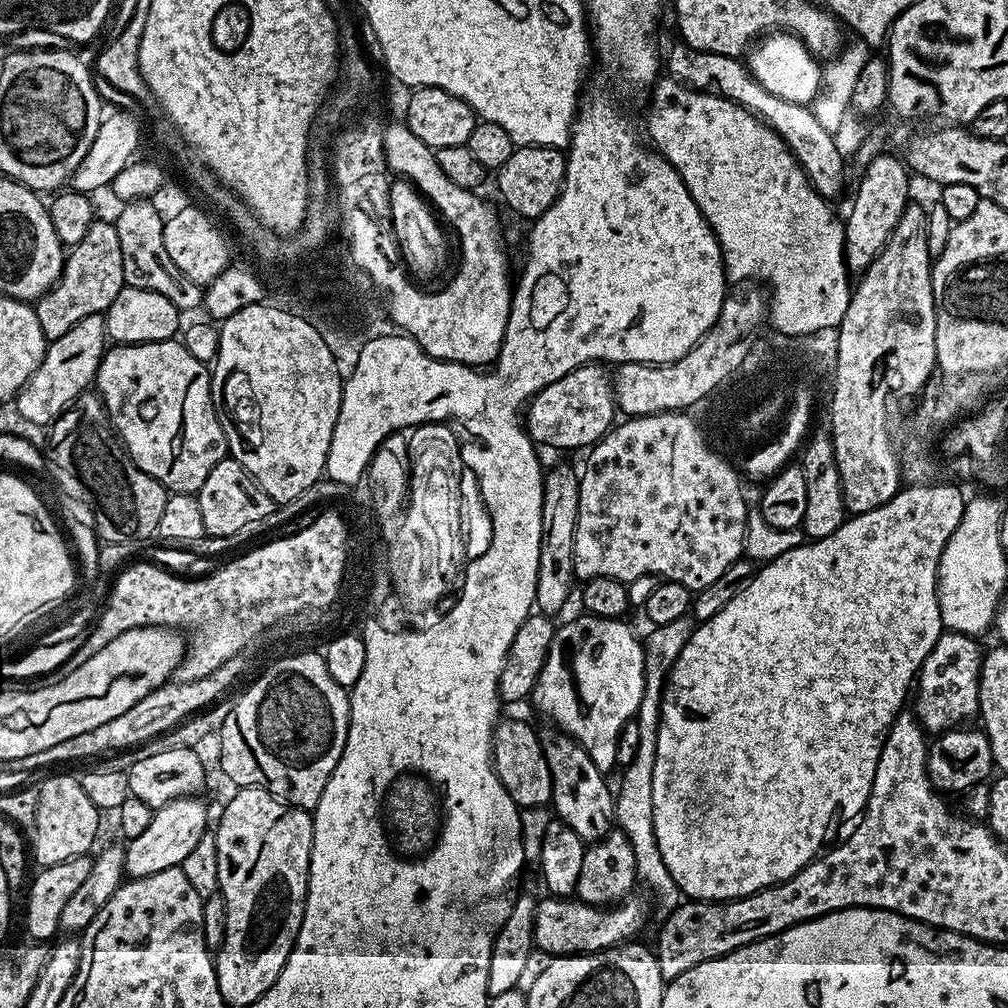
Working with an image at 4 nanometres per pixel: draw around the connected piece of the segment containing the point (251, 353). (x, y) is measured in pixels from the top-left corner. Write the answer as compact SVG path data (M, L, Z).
M261 302L258 304L251 304L250 306L242 306L242 310L238 310L234 314L230 314L223 322L219 325L220 329L220 341L218 342L218 354L216 359L210 368L210 375L212 378L212 405L216 411L216 417L218 422L222 426L224 431L224 437L228 443L228 456L231 459L236 460L243 466L243 468L251 474L252 477L256 479L256 485L259 486L262 491L268 495L277 505L282 505L286 502L290 502L291 499L298 498L304 490L310 488L316 482L322 479L326 472L326 458L328 457L328 451L330 450L330 438L334 434L334 422L338 422L338 414L340 413L340 393L342 391L342 379L340 378L337 367L334 366L334 356L330 354L329 347L323 342L322 337L318 334L317 330L314 330L314 326L309 324L309 322L304 322L302 318L296 317L294 314L288 314L284 306L278 306L275 308L274 305L268 304L269 302Z

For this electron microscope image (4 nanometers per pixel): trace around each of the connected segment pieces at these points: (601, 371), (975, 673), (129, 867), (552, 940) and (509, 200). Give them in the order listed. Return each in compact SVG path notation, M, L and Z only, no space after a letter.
M600 362L583 364L580 368L570 370L570 374L558 378L558 382L550 382L550 386L533 396L522 416L522 423L533 444L545 444L548 448L587 449L612 431L618 409L616 394L612 391L612 376L607 370Z
M944 630L938 642L934 642L934 650L925 658L914 684L914 715L929 733L939 734L967 725L971 721L968 719L979 713L980 671L985 653L980 642L977 637Z
M200 798L172 800L153 811L150 826L138 838L127 841L124 849L124 870L129 877L146 878L158 874L158 870L179 868L192 856L192 851L200 844L204 831L209 831L208 808Z
M549 895L548 900L543 898L536 901L536 913L532 923L532 938L537 949L549 952L549 957L574 956L577 954L587 954L590 952L602 952L605 948L614 948L625 942L631 941L632 936L640 928L640 923L644 920L644 908L636 901L636 898L629 898L615 906L606 908L596 908L592 904L583 904L581 900L575 898L561 898Z
M537 144L513 147L508 161L494 172L496 188L500 191L505 206L510 211L517 212L525 222L531 222L546 214L546 210L554 206L560 191L564 189L567 161L567 155L559 148Z

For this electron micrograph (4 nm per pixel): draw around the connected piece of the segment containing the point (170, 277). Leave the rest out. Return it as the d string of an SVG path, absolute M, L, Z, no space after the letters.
M151 199L130 200L114 217L118 230L118 243L122 245L122 270L124 282L129 288L138 290L154 290L154 294L162 294L162 298L170 298L174 306L181 310L187 308L199 309L202 304L201 285L195 284L174 262L170 254L166 254L166 242L162 238L164 233L165 217L160 216L158 209L152 205Z

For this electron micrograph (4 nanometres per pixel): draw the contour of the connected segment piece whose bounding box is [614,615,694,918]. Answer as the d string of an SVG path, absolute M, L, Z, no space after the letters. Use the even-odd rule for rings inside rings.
M686 615L674 618L674 622L655 625L651 629L652 633L643 637L644 693L640 709L634 717L638 722L639 731L638 754L634 757L634 762L630 762L630 766L623 769L624 777L620 780L620 789L617 787L614 792L615 827L624 832L630 838L630 844L634 846L634 862L639 883L648 884L653 898L656 899L657 917L660 918L669 916L682 903L682 893L666 870L666 862L662 862L662 850L658 850L658 838L654 834L654 758L660 729L660 707L664 701L664 686L668 682L668 675L672 673L674 662L678 662L678 654L682 654L682 646L690 642L693 627L693 617Z

